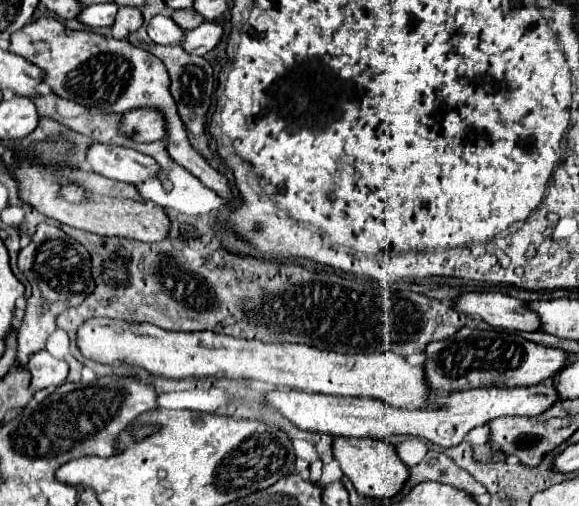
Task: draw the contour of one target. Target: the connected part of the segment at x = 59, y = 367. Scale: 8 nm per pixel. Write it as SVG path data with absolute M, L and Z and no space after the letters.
M46 350L32 354L28 362L28 370L32 374L32 384L30 384L32 392L38 392L48 386L60 386L68 376L68 364L64 360L54 358Z

